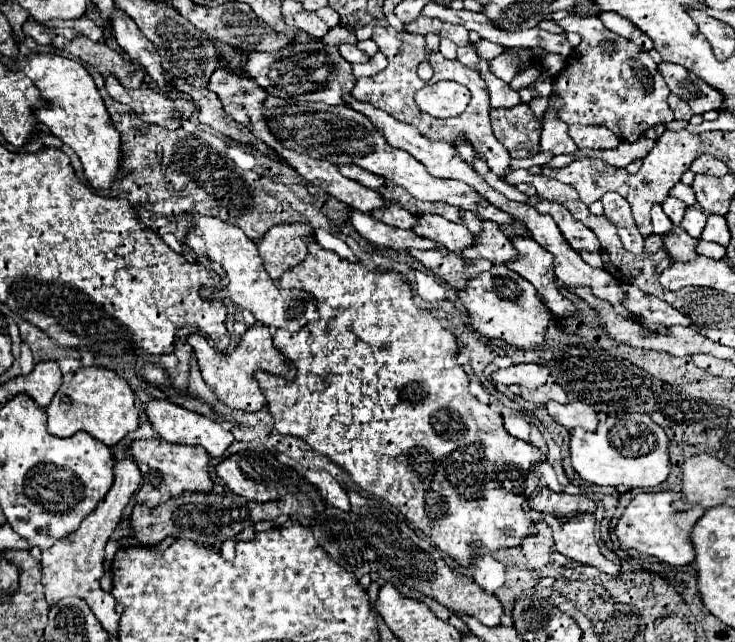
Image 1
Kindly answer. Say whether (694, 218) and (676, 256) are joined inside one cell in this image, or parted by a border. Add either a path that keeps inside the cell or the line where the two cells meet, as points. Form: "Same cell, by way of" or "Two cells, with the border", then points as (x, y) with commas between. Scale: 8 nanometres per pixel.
Two cells, with the border (679, 226), (681, 226), (681, 228), (684, 228), (685, 232), (687, 232), (689, 236), (699, 239)

